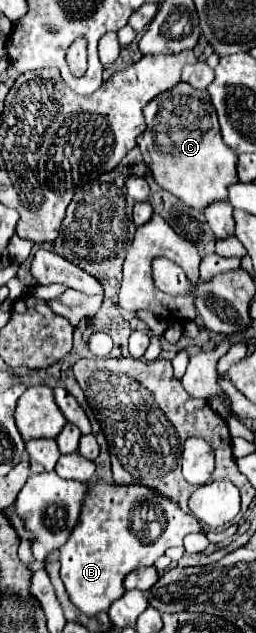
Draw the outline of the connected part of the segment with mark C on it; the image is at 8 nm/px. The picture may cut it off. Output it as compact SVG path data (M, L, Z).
M180 82L172 90L156 96L144 108L146 130L136 138L142 158L154 180L196 210L226 200L228 188L238 182L236 154L222 142L216 110L206 90L196 90Z

